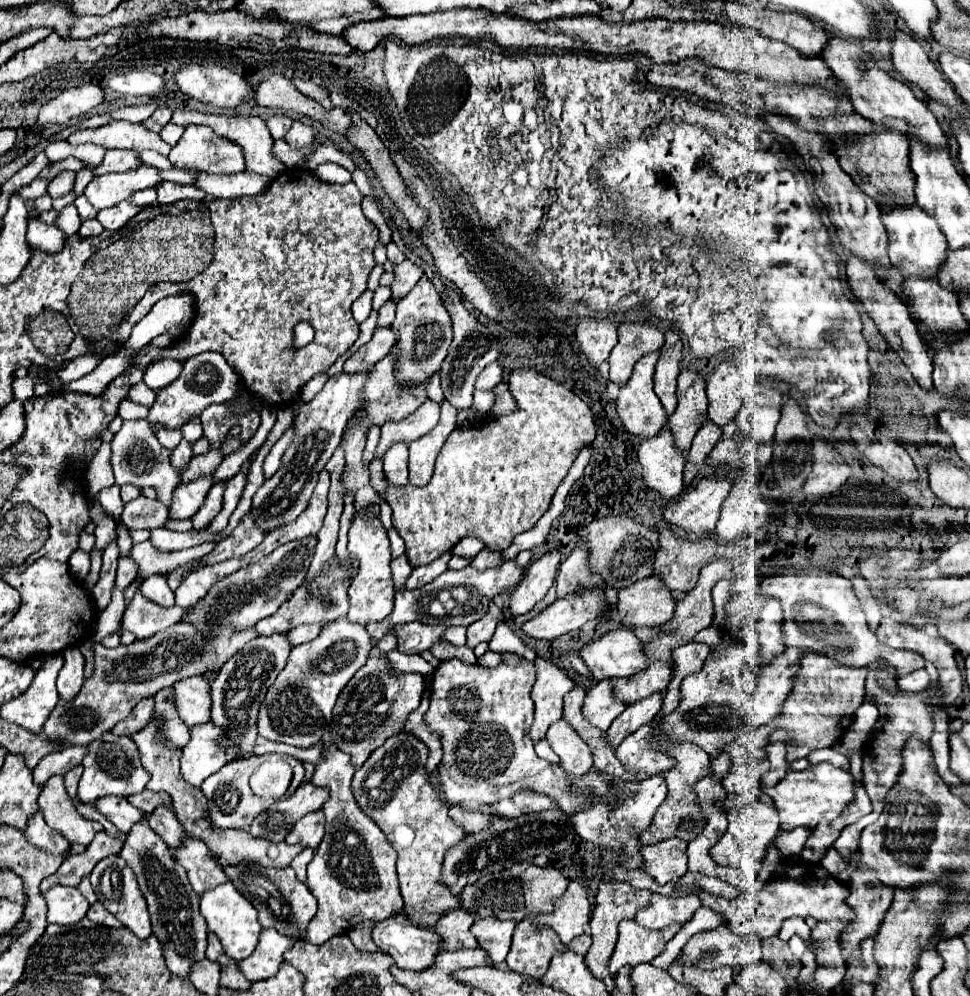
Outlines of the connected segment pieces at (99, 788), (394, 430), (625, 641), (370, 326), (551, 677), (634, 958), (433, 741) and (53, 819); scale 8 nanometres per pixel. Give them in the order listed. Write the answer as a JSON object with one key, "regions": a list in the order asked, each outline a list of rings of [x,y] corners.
{"regions":[[[[104,733],[100,739],[88,745],[88,755],[82,761],[84,773],[78,785],[78,799],[82,803],[92,803],[104,795],[134,795],[140,793],[150,781],[150,773],[144,771],[136,745],[128,737],[118,737],[114,733]]],[[[428,399],[426,405],[422,403],[422,407],[418,407],[418,411],[414,411],[406,419],[402,419],[398,423],[394,423],[394,421],[384,423],[380,427],[380,441],[376,447],[378,457],[382,459],[384,451],[396,441],[410,443],[410,441],[422,437],[424,433],[428,433],[438,423],[438,417],[440,417],[440,405]]],[[[626,627],[594,637],[580,649],[580,657],[596,681],[628,677],[646,667],[642,641],[638,641]]],[[[372,311],[370,313],[370,317],[364,321],[364,323],[360,323],[360,335],[358,335],[358,339],[356,339],[356,343],[352,345],[352,349],[348,351],[348,355],[346,357],[350,357],[360,345],[364,345],[366,341],[370,341],[372,339],[372,335],[374,335],[374,329],[377,327],[378,321],[378,312]]],[[[536,657],[536,683],[532,701],[536,705],[530,737],[536,741],[546,735],[550,723],[562,717],[562,699],[574,687],[574,681],[546,657]]],[[[634,919],[622,921],[618,925],[618,943],[608,963],[610,973],[616,975],[624,965],[634,967],[638,963],[652,961],[664,951],[666,943],[676,935],[676,931],[678,923],[674,923],[674,927],[664,927],[662,931],[650,931]]],[[[426,691],[424,697],[422,697],[420,707],[408,715],[408,721],[406,721],[404,731],[416,735],[420,741],[426,743],[426,747],[430,749],[430,757],[428,757],[428,763],[426,763],[426,771],[432,773],[438,767],[440,759],[442,759],[442,747],[440,747],[438,735],[434,735],[434,731],[430,731],[428,723],[424,721],[424,715],[428,711],[428,705],[430,705],[430,693]]],[[[52,775],[46,781],[46,785],[42,787],[40,797],[38,797],[38,807],[40,807],[40,813],[44,815],[46,823],[54,831],[62,833],[70,843],[88,845],[94,839],[94,835],[104,829],[98,821],[86,819],[76,811],[72,799],[68,797],[68,793],[64,789],[62,775]]]]}

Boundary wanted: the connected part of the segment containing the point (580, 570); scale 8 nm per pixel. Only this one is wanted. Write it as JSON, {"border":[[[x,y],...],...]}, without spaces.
{"border":[[[578,543],[568,555],[566,559],[560,563],[558,567],[558,575],[556,575],[556,591],[558,595],[566,595],[570,591],[578,591],[580,587],[600,587],[606,591],[606,599],[608,603],[614,607],[616,605],[616,591],[606,587],[602,583],[600,575],[594,575],[588,567],[588,557],[590,553],[586,551],[586,547],[582,543]]]}

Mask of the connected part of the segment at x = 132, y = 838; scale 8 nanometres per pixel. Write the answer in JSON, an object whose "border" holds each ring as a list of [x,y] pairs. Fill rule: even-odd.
{"border":[[[144,813],[138,823],[128,833],[120,857],[134,871],[140,891],[148,903],[148,911],[152,917],[152,935],[162,943],[166,967],[180,979],[190,979],[192,965],[204,959],[206,951],[206,921],[198,909],[198,895],[192,891],[186,871],[180,869],[172,851],[166,845],[158,845],[156,833],[148,825],[148,815]]]}

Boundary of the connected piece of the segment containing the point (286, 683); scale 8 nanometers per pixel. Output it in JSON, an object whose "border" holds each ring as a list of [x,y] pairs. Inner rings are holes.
{"border":[[[344,617],[324,625],[314,641],[292,647],[286,667],[278,673],[260,705],[258,733],[270,741],[294,747],[312,747],[320,743],[322,733],[332,721],[332,707],[340,691],[362,663],[366,663],[370,649],[372,637],[368,631],[360,623],[350,623]]]}

